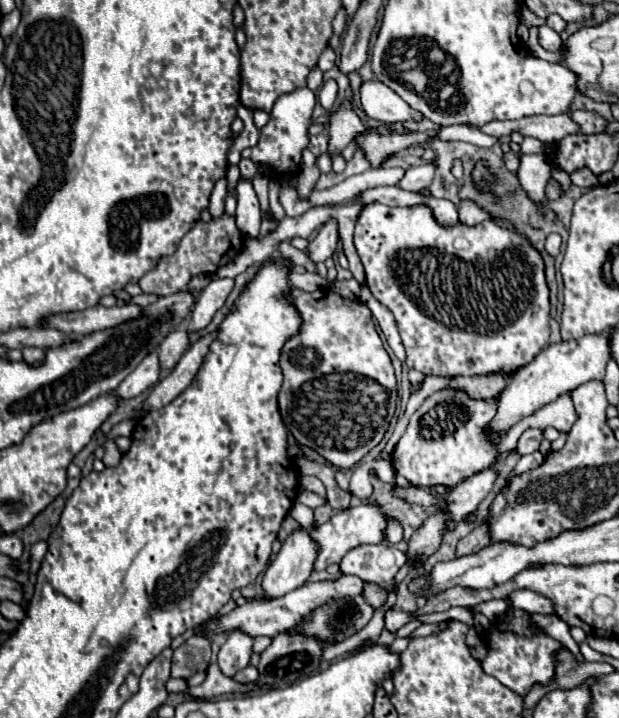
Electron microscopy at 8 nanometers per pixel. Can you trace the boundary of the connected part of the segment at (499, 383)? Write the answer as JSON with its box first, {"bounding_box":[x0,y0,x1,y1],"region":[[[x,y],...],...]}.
{"bounding_box":[450,372,516,398],"region":[[[516,372],[504,376],[504,374],[496,374],[496,376],[456,376],[452,378],[450,386],[456,390],[464,390],[468,392],[468,396],[472,398],[490,398],[494,394],[498,394],[504,384],[508,384],[508,380],[512,380]]]}

